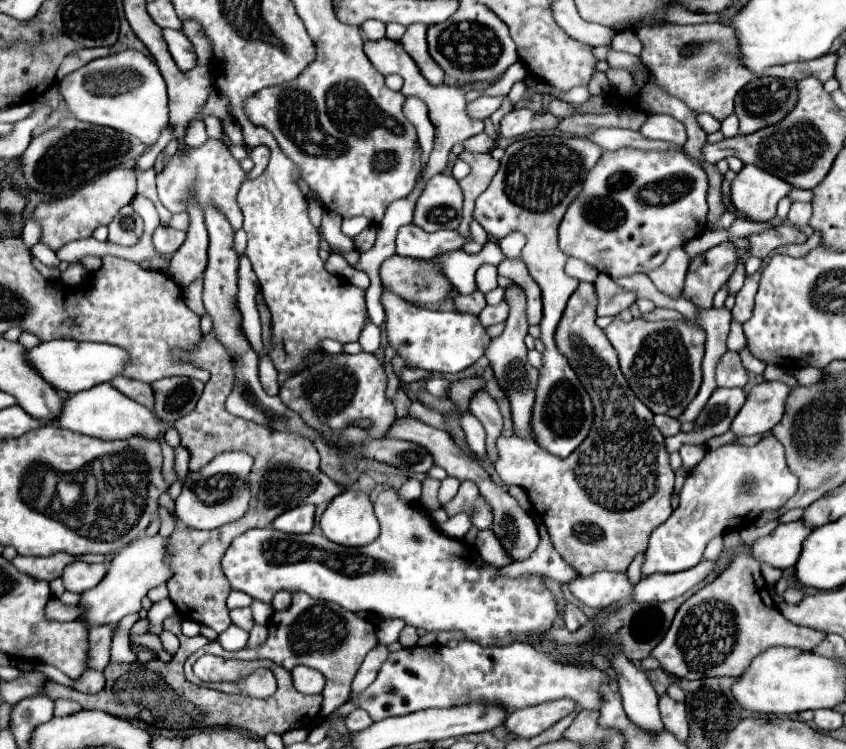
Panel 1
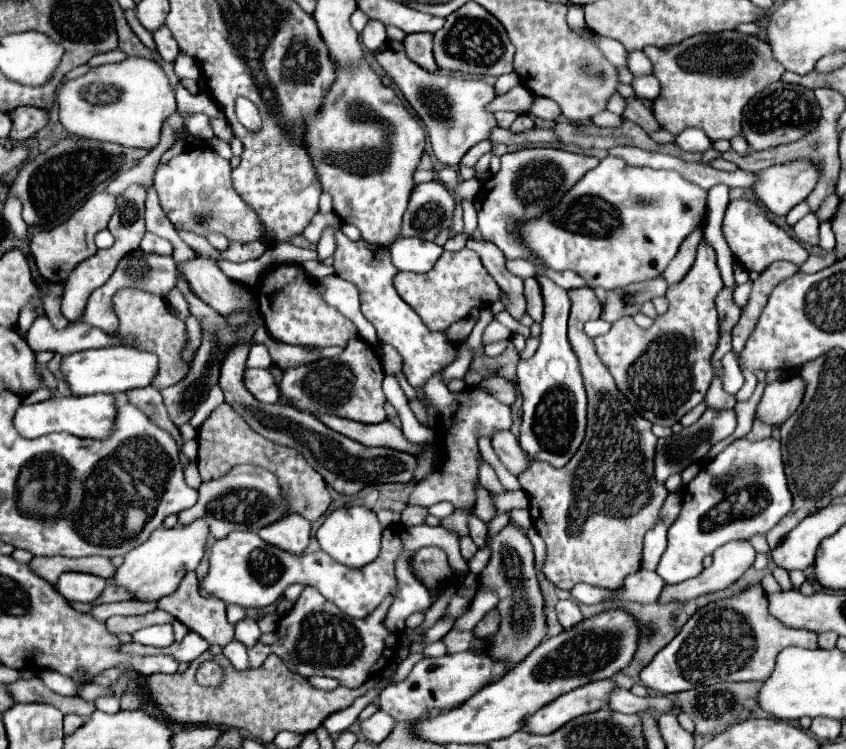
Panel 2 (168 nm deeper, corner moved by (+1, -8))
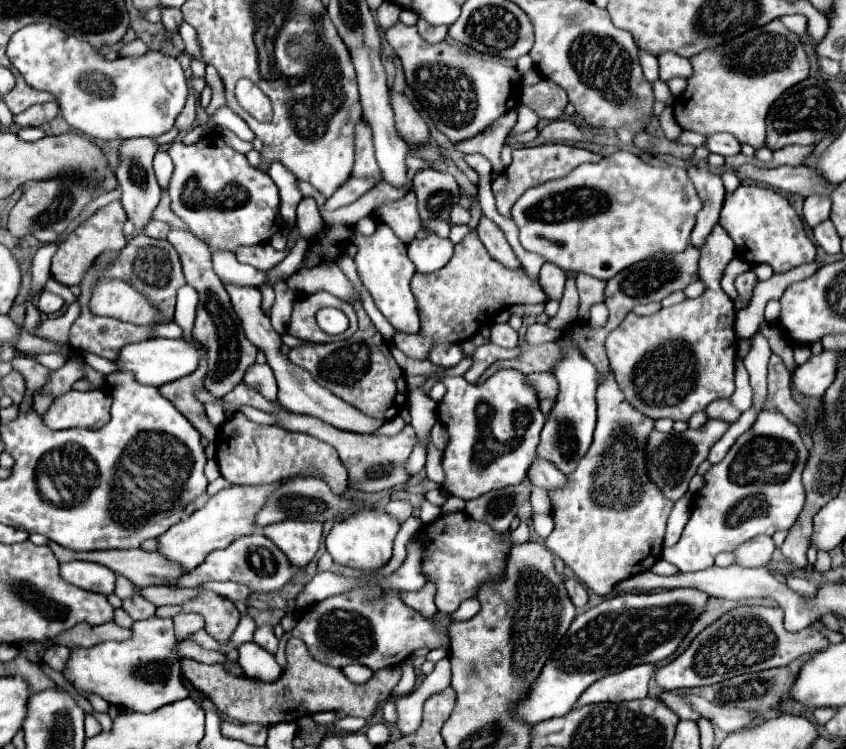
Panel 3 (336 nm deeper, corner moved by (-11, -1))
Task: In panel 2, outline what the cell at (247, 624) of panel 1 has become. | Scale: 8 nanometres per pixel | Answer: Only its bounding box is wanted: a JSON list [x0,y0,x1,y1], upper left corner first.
[235,618,261,646]

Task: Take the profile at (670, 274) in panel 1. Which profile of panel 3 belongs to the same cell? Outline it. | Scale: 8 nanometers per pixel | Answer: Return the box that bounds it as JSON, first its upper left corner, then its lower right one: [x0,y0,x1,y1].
[687,169,725,247]

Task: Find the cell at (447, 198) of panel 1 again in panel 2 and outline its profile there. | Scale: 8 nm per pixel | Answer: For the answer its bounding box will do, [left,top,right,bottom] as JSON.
[399,182,453,240]

